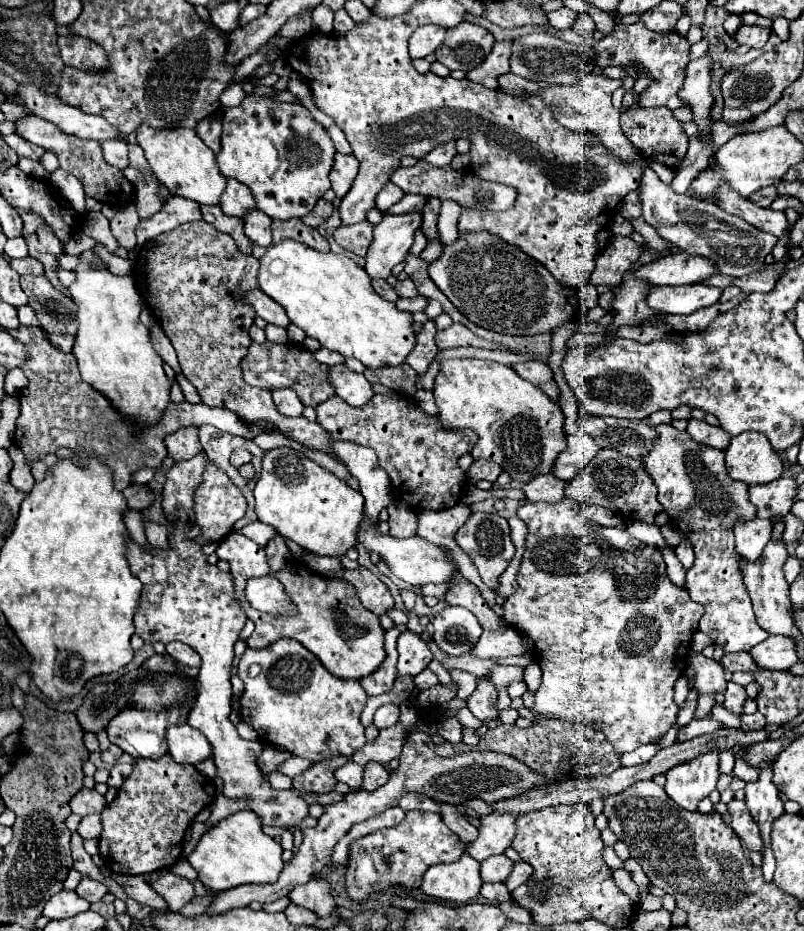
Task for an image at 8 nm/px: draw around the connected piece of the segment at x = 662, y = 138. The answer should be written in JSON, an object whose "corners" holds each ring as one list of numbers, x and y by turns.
{"corners":[[630,108,620,116,622,132,628,136,628,140,646,156,664,166,678,166,684,160,684,154,688,150,688,136,682,132,680,122,672,116,672,110,668,108]]}

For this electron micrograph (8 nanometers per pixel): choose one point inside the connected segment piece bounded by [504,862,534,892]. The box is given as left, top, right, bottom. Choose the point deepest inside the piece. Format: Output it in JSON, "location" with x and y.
{"location":[522,871]}

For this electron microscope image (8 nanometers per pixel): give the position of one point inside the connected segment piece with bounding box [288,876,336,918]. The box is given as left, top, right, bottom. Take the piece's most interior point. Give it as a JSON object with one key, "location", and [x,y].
{"location":[315,895]}

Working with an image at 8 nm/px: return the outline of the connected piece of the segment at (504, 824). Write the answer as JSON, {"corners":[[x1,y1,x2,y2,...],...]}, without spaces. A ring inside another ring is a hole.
{"corners":[[488,814,480,818,478,838,468,844,468,854,476,860,486,860,488,856,504,854,516,832,514,820,514,814]]}

